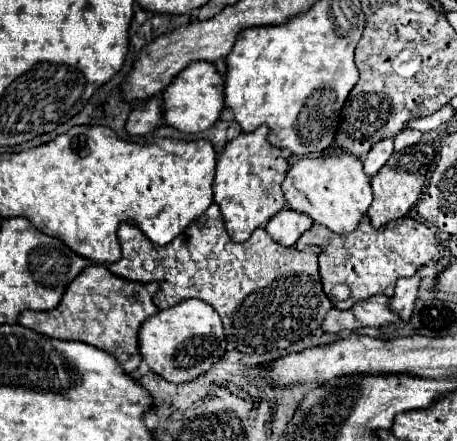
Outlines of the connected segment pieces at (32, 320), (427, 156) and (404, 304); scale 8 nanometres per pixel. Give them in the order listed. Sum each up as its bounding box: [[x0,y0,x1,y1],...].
[[18,266,158,374],[368,144,434,228],[388,270,422,324]]

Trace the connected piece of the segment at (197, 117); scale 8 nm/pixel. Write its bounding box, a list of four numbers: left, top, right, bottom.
[162,62,224,134]

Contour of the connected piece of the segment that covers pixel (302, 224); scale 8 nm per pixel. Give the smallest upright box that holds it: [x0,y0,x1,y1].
[266,208,312,246]

